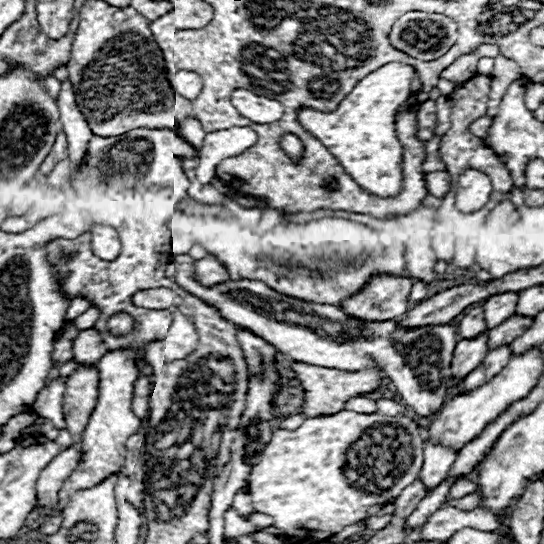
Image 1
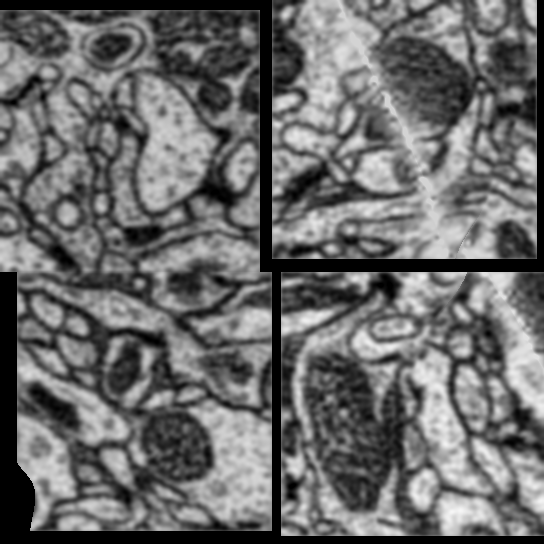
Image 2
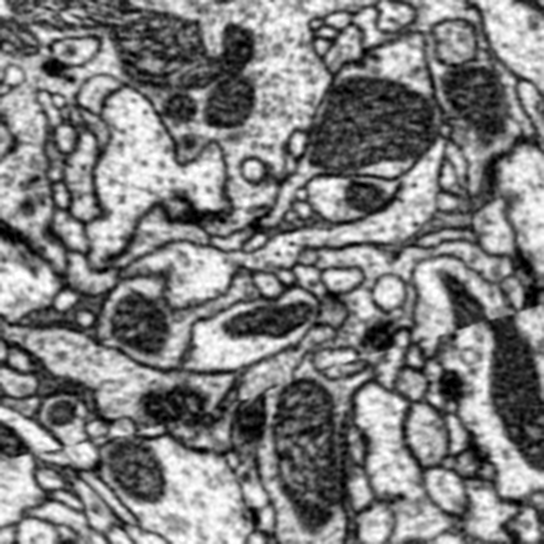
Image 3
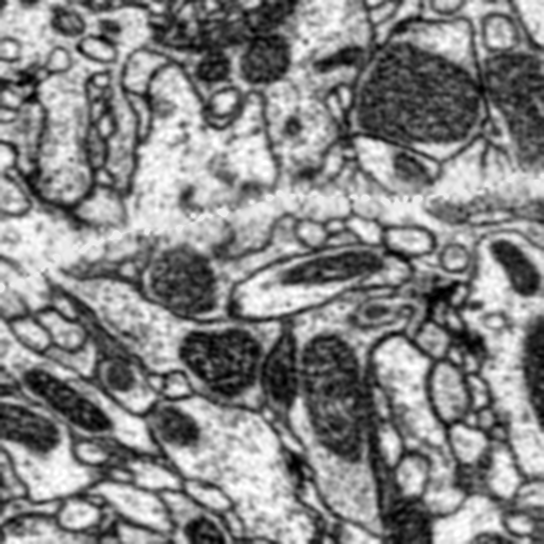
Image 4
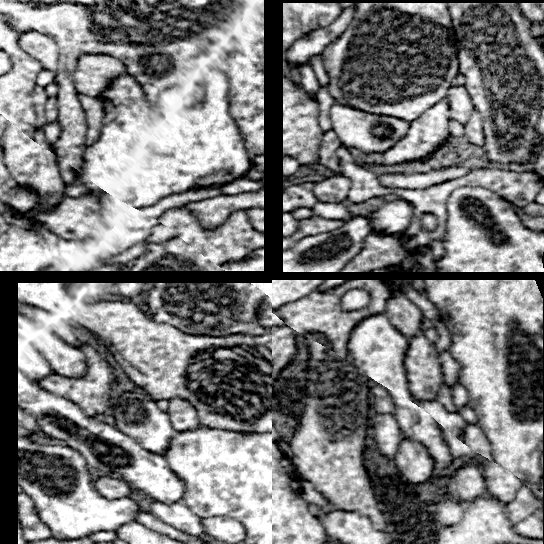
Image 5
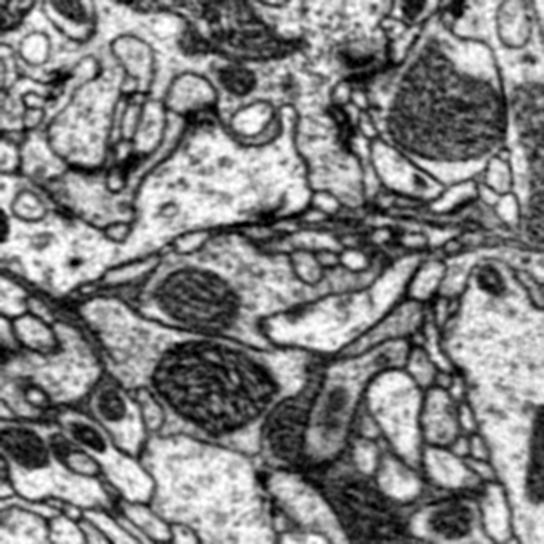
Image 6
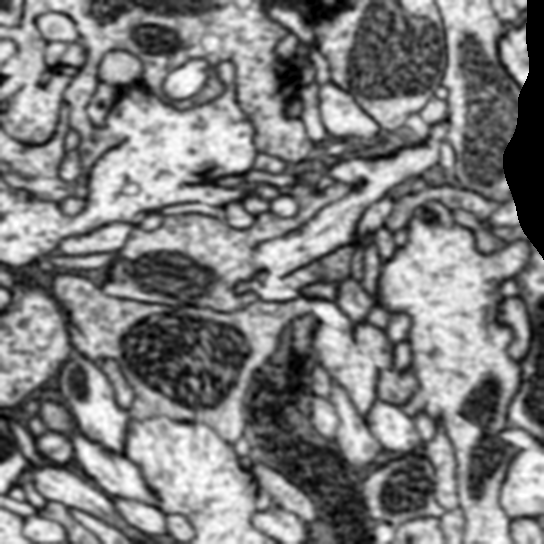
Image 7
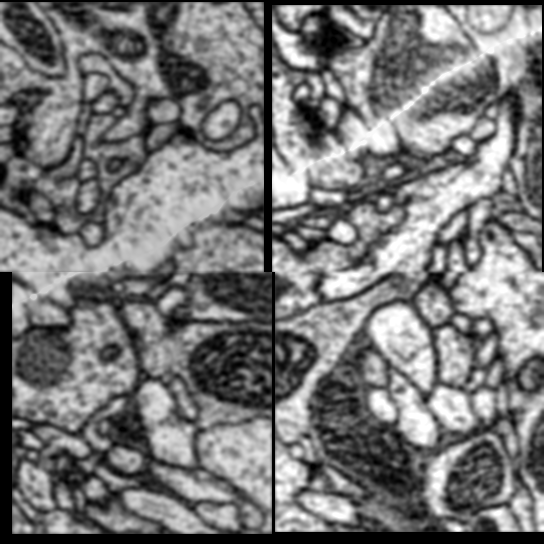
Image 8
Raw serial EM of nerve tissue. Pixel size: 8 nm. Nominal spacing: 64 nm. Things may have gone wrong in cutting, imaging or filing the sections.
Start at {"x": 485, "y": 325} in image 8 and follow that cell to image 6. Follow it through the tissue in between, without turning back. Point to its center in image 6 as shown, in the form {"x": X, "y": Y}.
{"x": 457, "y": 391}

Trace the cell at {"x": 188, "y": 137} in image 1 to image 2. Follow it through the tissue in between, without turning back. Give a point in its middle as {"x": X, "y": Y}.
{"x": 346, "y": 122}

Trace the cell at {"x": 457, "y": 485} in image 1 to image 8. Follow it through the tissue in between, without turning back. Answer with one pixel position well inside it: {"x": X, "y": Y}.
{"x": 124, "y": 460}

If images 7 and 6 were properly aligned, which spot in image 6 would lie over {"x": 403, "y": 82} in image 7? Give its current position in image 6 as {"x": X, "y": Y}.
{"x": 456, "y": 139}

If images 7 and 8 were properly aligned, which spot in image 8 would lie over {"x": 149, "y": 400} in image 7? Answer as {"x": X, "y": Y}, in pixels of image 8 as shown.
{"x": 214, "y": 409}

